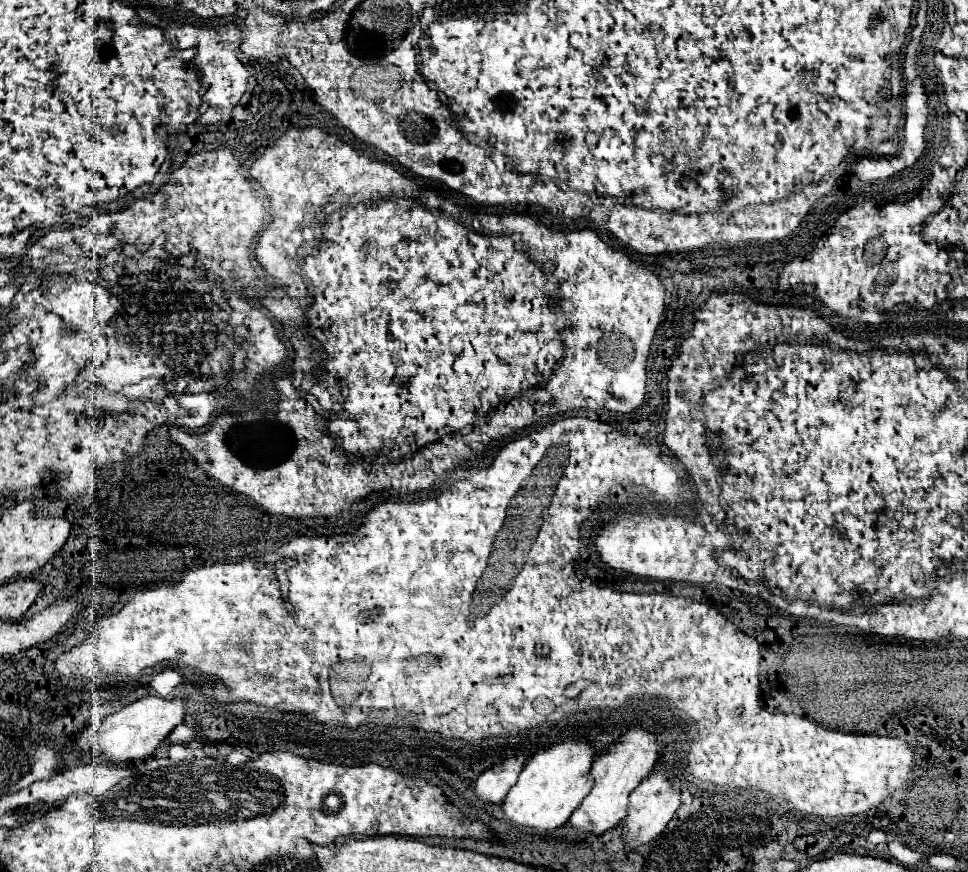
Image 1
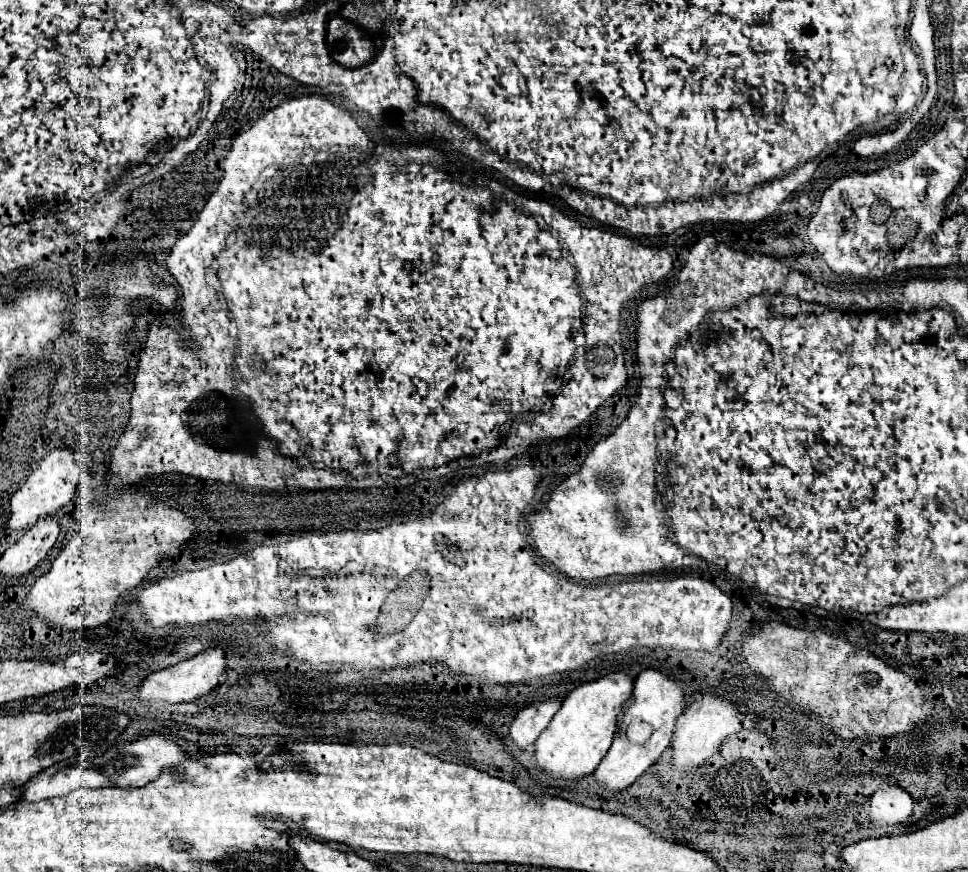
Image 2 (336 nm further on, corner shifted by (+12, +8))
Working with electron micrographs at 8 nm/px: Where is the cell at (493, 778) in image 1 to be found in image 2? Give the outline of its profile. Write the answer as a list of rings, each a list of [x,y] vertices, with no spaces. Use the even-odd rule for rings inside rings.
[[[547,700],[521,710],[509,728],[509,738],[513,740],[513,744],[519,746],[521,750],[533,744],[537,736],[543,732],[543,728],[547,728],[559,706],[561,706],[559,700]]]

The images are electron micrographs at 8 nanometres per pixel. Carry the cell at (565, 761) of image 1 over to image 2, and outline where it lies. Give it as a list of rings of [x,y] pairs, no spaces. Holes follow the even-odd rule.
[[[623,672],[603,676],[595,682],[587,682],[577,690],[573,690],[563,700],[559,712],[553,716],[549,726],[535,740],[535,750],[533,750],[535,766],[541,772],[561,778],[565,782],[581,780],[583,776],[595,772],[595,768],[611,748],[617,714],[631,696],[631,690],[633,690],[633,680]]]

